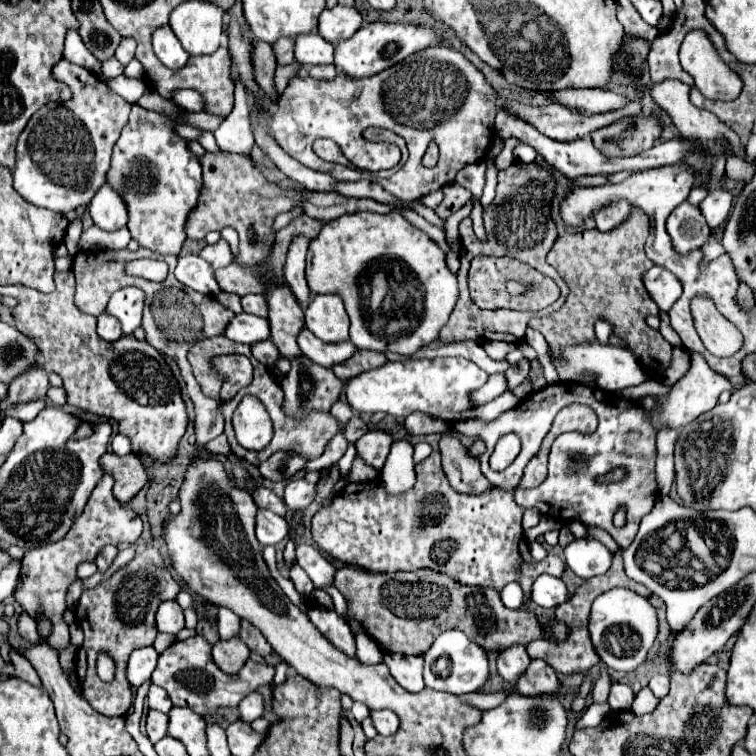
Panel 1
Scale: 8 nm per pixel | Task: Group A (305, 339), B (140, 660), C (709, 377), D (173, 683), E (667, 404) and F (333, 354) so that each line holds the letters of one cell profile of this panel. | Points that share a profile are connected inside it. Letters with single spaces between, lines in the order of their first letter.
A F
B
C E
D

